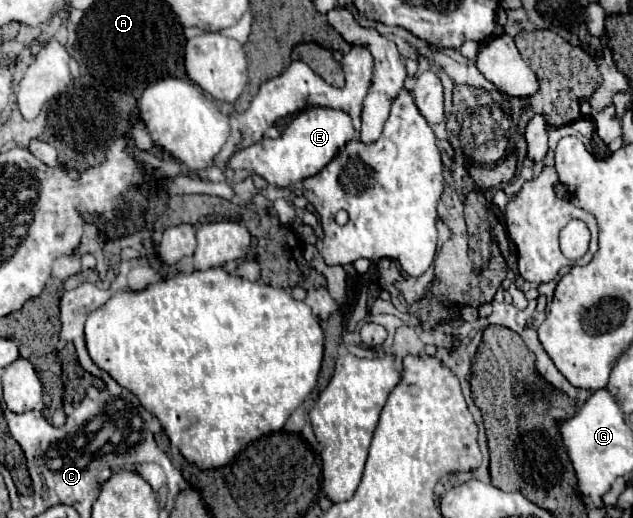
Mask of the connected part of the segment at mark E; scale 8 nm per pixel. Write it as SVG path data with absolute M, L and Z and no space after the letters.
M313 106L299 112L279 138L275 140L263 138L253 146L235 152L229 160L229 166L233 170L239 170L239 168L251 170L263 176L269 184L287 188L289 184L301 182L303 178L317 174L339 152L339 148L343 148L353 138L355 138L355 130L347 112Z

